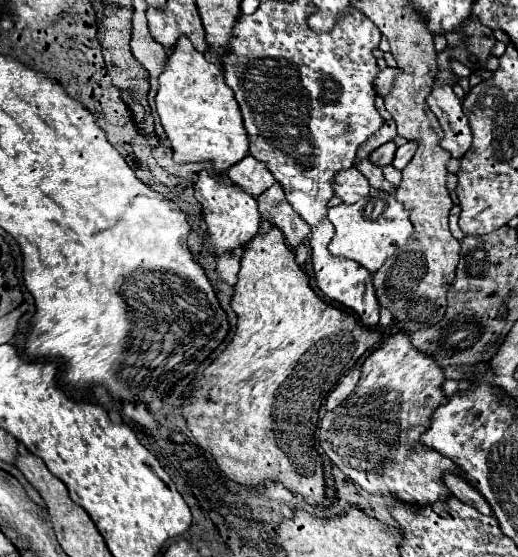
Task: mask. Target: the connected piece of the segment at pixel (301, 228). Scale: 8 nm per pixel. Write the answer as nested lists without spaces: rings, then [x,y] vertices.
[[[280,183],[272,185],[268,191],[264,191],[258,197],[258,209],[264,221],[282,231],[292,251],[296,251],[296,247],[302,245],[304,239],[308,237],[310,225],[306,225],[306,221],[298,213],[292,213],[292,205],[286,201]]]

